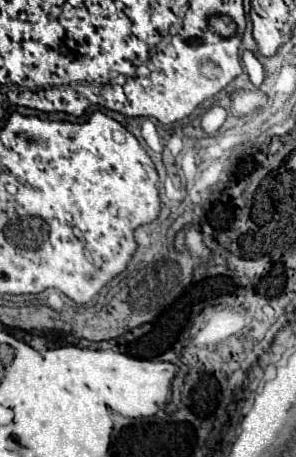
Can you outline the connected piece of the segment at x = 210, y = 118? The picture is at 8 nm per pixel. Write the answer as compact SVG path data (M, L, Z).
M213 106L211 110L205 112L205 116L203 116L203 120L201 120L201 128L203 128L207 134L219 132L219 130L223 128L225 120L227 120L227 114L229 114L229 112L227 112L225 108Z

